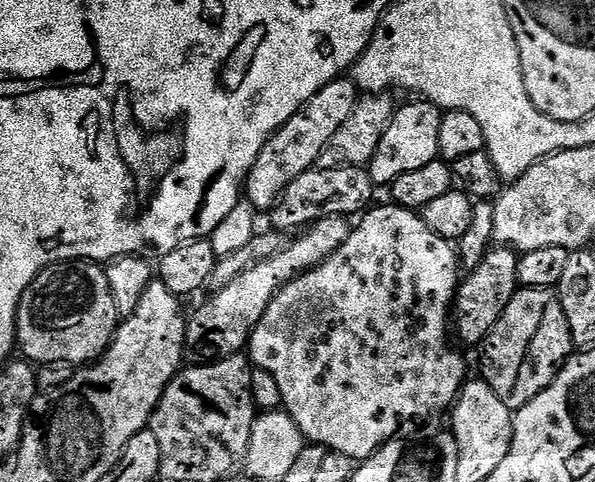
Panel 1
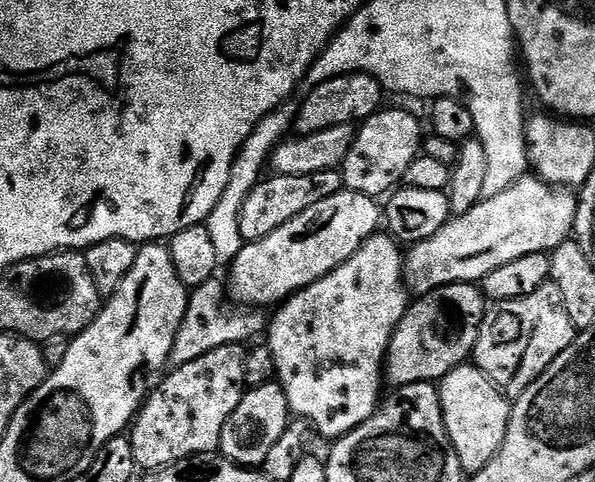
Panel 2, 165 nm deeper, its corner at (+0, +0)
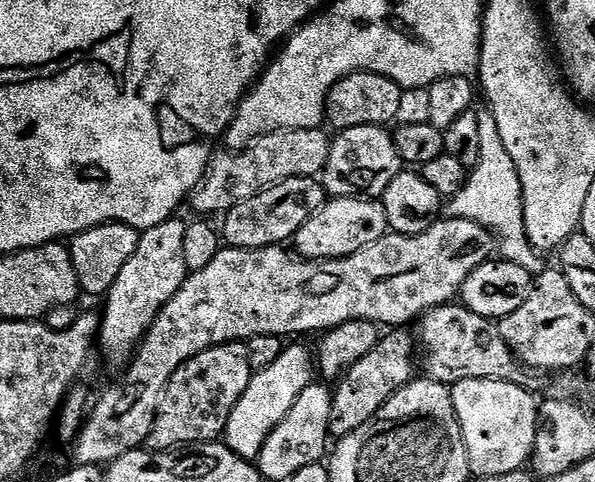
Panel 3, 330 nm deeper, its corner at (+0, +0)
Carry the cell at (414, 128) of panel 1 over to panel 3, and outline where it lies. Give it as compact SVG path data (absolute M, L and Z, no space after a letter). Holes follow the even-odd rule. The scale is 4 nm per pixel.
M378 124L354 126L335 133L332 149L322 173L322 183L329 197L360 196L383 197L386 186L402 170L402 161L392 141L392 132Z

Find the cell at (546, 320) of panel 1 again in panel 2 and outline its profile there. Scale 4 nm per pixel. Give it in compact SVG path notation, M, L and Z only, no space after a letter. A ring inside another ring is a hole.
M551 282L538 286L534 294L526 298L501 300L493 303L484 313L484 321L478 334L476 349L471 359L476 367L498 386L509 398L520 396L545 372L576 340L578 330L566 314L566 302L562 302L562 290Z

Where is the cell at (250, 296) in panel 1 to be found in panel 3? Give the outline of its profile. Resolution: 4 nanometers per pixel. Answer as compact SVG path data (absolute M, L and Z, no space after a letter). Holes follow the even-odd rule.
M360 196L328 198L296 232L294 252L306 260L341 260L343 256L362 250L362 246L370 246L370 242L378 242L378 238L389 235L389 232L384 205L379 199Z

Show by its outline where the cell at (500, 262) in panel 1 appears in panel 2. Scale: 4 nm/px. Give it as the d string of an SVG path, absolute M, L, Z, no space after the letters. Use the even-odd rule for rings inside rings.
M479 283L447 284L436 288L432 292L423 293L419 298L413 299L408 306L408 313L394 330L392 341L388 347L388 357L384 360L384 379L393 389L405 388L411 384L431 384L444 379L450 370L459 364L469 363L476 343L480 327L484 321L484 313L490 307L484 295L483 287Z

